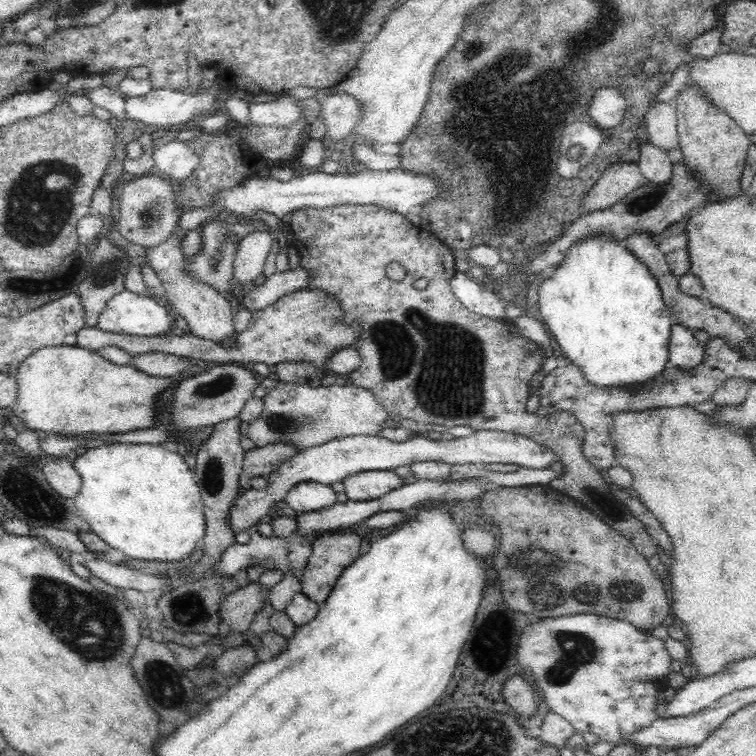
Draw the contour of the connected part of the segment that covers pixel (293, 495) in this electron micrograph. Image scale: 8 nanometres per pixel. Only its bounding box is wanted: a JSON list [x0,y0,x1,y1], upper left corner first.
[283,482,336,513]

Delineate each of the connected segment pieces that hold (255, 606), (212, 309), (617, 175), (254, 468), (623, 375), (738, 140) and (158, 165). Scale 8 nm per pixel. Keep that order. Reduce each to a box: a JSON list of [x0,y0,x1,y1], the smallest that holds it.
[[220,583,270,633],[146,223,236,345],[580,163,648,212],[239,443,298,490],[538,234,705,388],[673,86,751,202],[153,140,197,182]]

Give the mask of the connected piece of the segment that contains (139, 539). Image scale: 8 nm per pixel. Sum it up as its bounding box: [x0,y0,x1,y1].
[71,444,205,562]

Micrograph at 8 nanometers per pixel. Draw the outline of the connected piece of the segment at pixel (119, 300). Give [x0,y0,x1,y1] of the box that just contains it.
[96,289,174,337]

